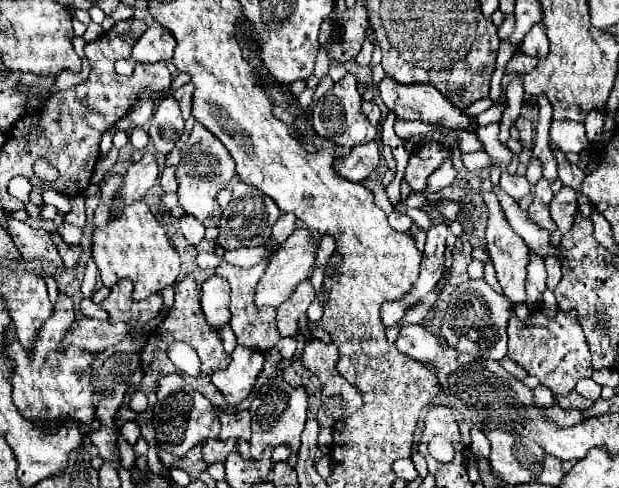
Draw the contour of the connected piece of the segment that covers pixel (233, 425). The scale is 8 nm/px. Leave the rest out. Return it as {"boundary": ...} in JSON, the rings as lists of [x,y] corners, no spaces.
{"boundary":[[[242,410],[238,412],[236,418],[220,418],[220,424],[222,424],[222,430],[220,430],[220,440],[226,440],[226,438],[244,438],[244,440],[250,440],[250,412],[248,410]]]}

